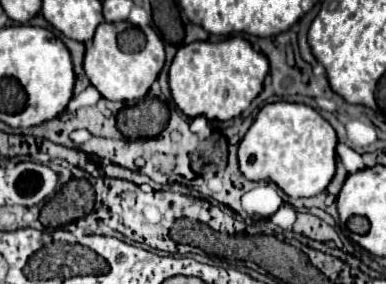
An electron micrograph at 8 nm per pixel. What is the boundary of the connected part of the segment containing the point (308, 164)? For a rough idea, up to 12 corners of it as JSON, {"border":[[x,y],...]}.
{"border":[[269,103],[239,143],[249,181],[315,197],[335,177],[335,129]]}

